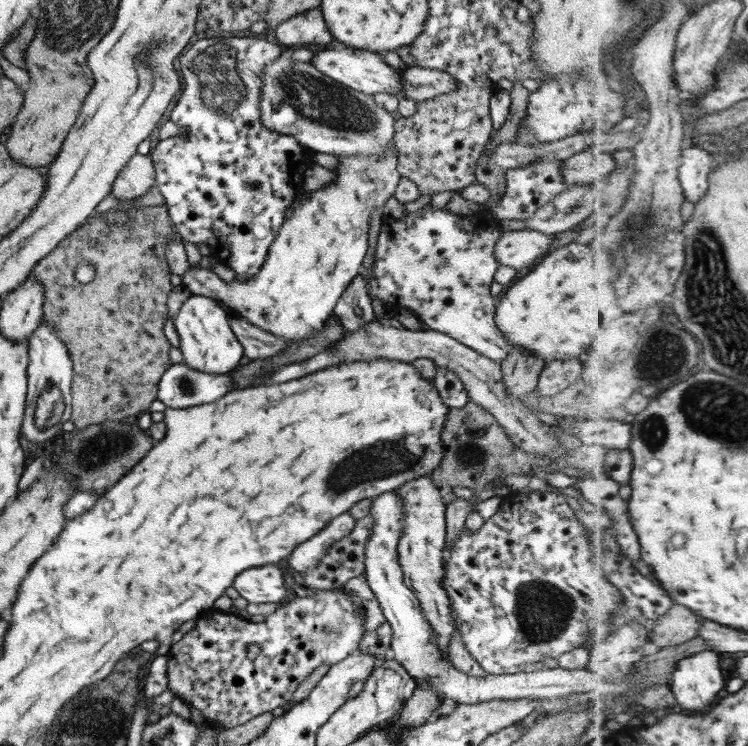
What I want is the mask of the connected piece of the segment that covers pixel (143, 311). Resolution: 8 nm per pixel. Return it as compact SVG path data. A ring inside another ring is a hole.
M117 198L119 202L123 202L125 204L124 207L121 209L115 209L115 211L106 211L105 213L93 213L89 215L89 217L85 220L83 224L81 224L80 228L75 229L69 236L66 236L57 246L49 251L49 254L46 254L43 259L39 259L35 263L35 267L32 269L31 276L43 286L43 303L42 303L42 312L43 312L43 317L41 321L45 321L49 323L51 328L57 332L57 338L65 344L65 348L67 348L68 353L69 353L69 358L71 359L72 362L72 379L70 382L70 417L68 418L69 421L73 423L73 426L75 429L83 429L86 428L87 426L91 426L92 424L99 424L103 419L104 420L119 420L121 418L129 418L129 417L137 417L140 414L145 414L148 410L148 407L150 406L151 402L156 400L156 390L157 390L157 383L159 382L159 379L161 378L161 375L168 369L168 366L170 365L169 362L169 342L167 342L165 336L163 335L163 323L167 319L167 296L169 295L170 290L172 289L171 284L169 284L169 278L170 278L170 272L168 270L168 265L166 258L164 257L164 246L166 245L166 242L175 235L175 229L171 226L170 219L168 218L168 212L166 209L166 206L164 204L159 204L159 205L150 205L147 207L142 207L140 206L139 209L131 208L129 205L129 202L131 202L132 206L135 206L138 202L138 199L131 198L128 200L120 200L120 198ZM78 261L85 261L89 262L93 268L95 268L95 275L93 275L93 281L83 285L79 284L77 280L75 280L75 277L73 277L73 274L75 274L75 268L79 266Z

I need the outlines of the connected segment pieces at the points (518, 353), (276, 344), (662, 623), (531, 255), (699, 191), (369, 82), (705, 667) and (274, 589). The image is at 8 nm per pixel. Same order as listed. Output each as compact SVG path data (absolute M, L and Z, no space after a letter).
M511 349L500 361L502 382L506 391L523 402L523 396L536 388L543 362L523 349Z
M233 318L229 319L228 323L234 338L237 338L242 348L242 353L249 360L271 358L274 354L283 352L287 346L283 338L277 338L265 330L259 330L247 321Z
M673 605L673 608L657 621L652 636L652 646L672 647L699 637L704 619L688 606Z
M529 229L501 232L494 244L493 256L497 265L519 270L541 258L550 241L551 236Z
M686 145L680 166L680 181L686 198L697 204L709 190L709 172L715 158L707 150Z
M343 48L343 50L317 50L310 59L309 66L315 70L326 74L330 79L336 80L346 87L367 95L385 92L385 94L395 95L402 90L402 71L393 70L383 62L383 54L367 52L367 50L353 50L353 48Z
M708 648L678 662L671 685L677 702L685 712L706 711L725 688L728 675L719 664L721 657Z
M276 564L248 568L237 574L231 586L248 603L287 602L283 577Z

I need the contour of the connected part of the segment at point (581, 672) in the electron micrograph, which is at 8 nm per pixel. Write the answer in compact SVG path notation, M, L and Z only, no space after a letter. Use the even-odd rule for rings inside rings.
M387 491L372 498L368 515L372 518L370 535L365 544L364 571L367 586L376 598L381 614L389 623L391 629L390 648L393 650L393 660L398 662L412 678L415 687L429 687L433 689L440 700L451 699L453 703L473 704L476 702L490 701L493 699L555 699L565 697L571 692L576 693L582 700L590 697L595 686L601 686L607 682L607 678L601 673L597 676L587 669L565 670L564 668L542 668L532 670L530 668L515 674L486 676L467 676L453 668L448 657L442 654L434 641L433 631L429 623L423 618L421 608L415 595L404 585L402 570L398 565L396 551L397 541L402 533L402 520L404 510L402 500L395 491Z

